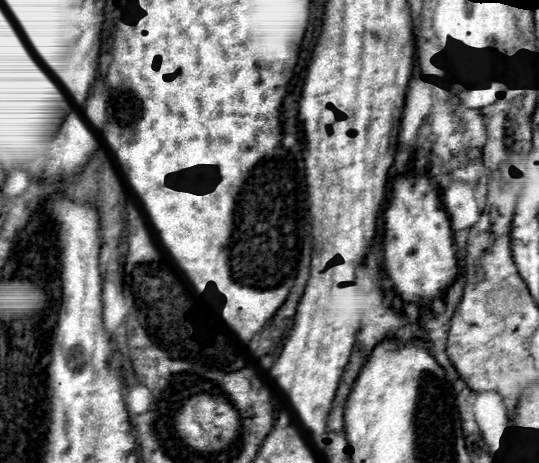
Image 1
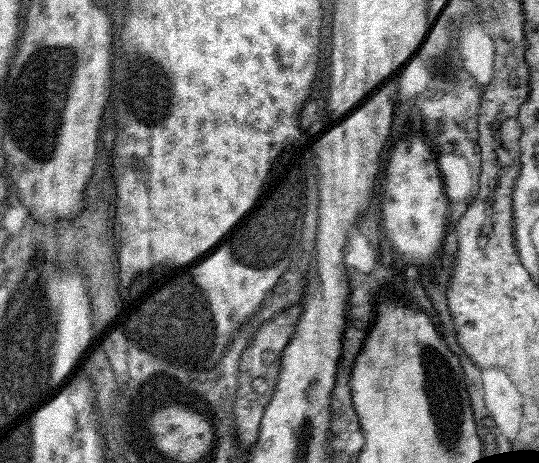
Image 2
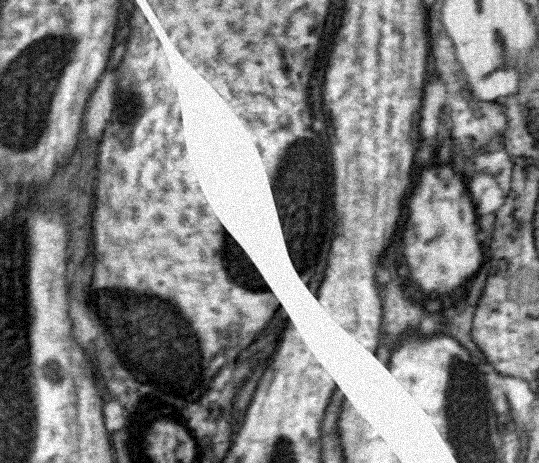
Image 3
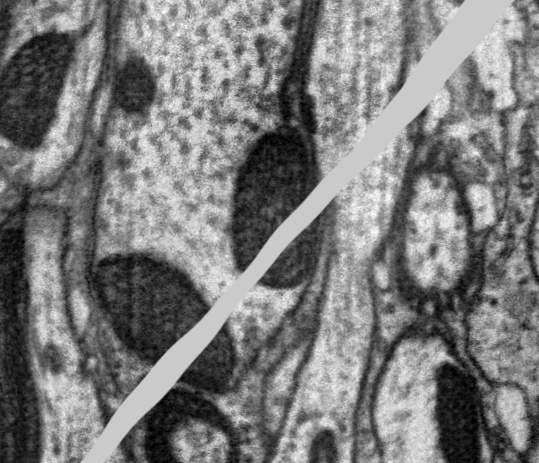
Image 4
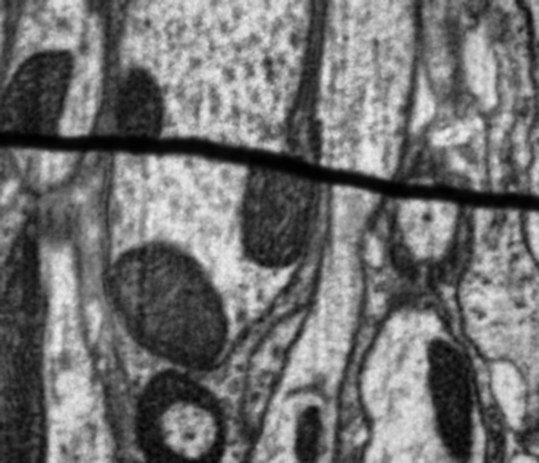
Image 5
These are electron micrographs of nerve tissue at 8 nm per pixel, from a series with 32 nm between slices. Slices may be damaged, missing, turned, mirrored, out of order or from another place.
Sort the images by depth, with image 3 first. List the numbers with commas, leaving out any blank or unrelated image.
3, 1, 4, 5, 2

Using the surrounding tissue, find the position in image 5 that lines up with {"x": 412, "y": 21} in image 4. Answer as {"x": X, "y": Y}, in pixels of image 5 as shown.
{"x": 423, "y": 43}

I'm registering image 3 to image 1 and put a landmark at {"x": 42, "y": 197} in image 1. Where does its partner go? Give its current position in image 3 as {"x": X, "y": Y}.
{"x": 14, "y": 216}

